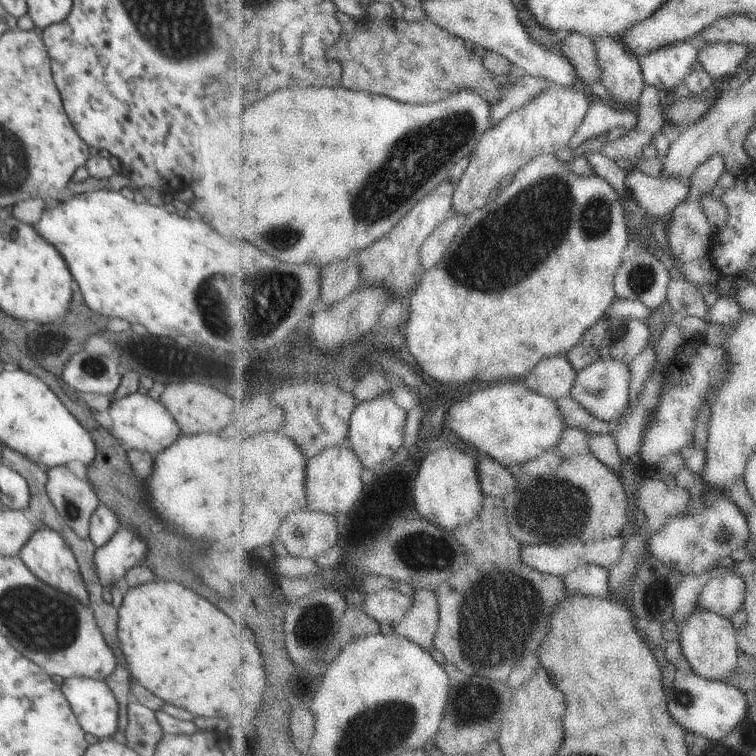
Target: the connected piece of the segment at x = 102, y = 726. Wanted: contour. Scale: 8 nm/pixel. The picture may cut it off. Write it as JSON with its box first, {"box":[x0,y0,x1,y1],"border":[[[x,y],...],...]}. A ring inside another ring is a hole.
{"box":[62,677,118,739],"border":[[[74,677],[63,680],[62,692],[68,698],[74,714],[78,716],[78,724],[88,734],[99,739],[107,739],[114,735],[118,728],[118,701],[108,687],[106,681],[89,679],[84,677]]]}

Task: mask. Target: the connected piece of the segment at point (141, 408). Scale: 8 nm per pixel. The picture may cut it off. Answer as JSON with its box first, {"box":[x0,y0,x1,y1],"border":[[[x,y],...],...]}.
{"box":[108,392,181,456],"border":[[[140,392],[129,393],[118,400],[112,399],[108,413],[112,419],[111,435],[128,451],[139,450],[154,456],[174,444],[181,434],[178,422],[168,409],[160,401]]]}

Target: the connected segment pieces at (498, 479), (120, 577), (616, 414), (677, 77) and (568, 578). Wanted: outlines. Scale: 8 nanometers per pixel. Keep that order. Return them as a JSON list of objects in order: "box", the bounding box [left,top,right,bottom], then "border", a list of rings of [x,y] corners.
[{"box":[478,456,520,497],"border":[[[482,456],[478,472],[481,472],[482,488],[487,495],[507,497],[519,488],[520,481],[499,460]]]},{"box":[94,527,148,588],"border":[[[119,527],[116,534],[94,554],[94,570],[103,588],[125,585],[126,573],[148,556],[146,542],[132,530]]]},{"box":[572,360,632,421],"border":[[[598,360],[579,373],[572,396],[584,404],[596,418],[612,421],[624,418],[630,406],[630,392],[632,392],[632,370],[630,364],[622,360]]]},{"box":[642,42,699,90],"border":[[[681,42],[642,60],[646,86],[656,86],[660,90],[678,88],[686,76],[692,72],[692,64],[696,62],[699,50],[690,42]]]},{"box":[564,563,610,598],"border":[[[584,563],[574,571],[564,576],[567,594],[570,596],[584,596],[606,598],[610,592],[610,569],[603,566]]]}]

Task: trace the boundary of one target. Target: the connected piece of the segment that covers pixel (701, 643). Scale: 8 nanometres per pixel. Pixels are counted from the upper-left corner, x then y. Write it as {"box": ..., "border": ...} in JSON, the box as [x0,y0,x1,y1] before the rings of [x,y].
{"box":[679,608,740,682],"border":[[[696,608],[683,626],[684,630],[679,636],[681,651],[694,674],[698,674],[706,680],[730,682],[731,676],[735,673],[738,648],[740,647],[737,629],[732,626],[730,618]]]}

